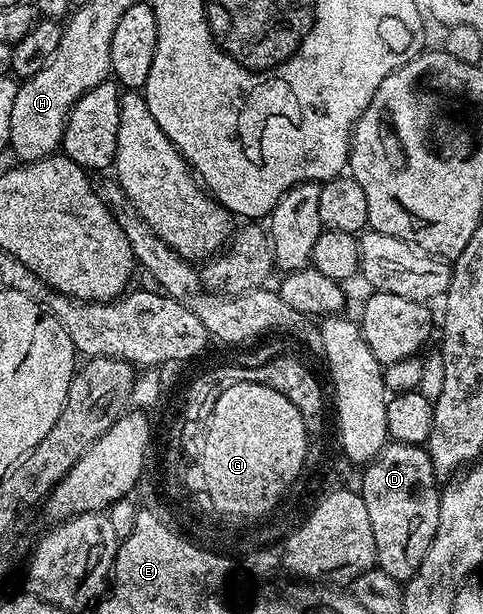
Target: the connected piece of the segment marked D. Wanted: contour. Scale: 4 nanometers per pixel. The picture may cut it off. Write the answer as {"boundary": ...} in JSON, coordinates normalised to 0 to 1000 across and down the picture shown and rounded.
{"boundary":[[[822,720],[801,721],[799,728],[756,757],[749,775],[749,795],[745,793],[745,806],[754,811],[754,826],[762,829],[762,845],[770,849],[770,876],[778,876],[778,919],[781,923],[795,928],[795,935],[812,935],[812,941],[834,948],[853,941],[853,935],[861,935],[861,928],[870,928],[870,915],[878,915],[878,902],[886,902],[886,889],[894,889],[894,876],[903,876],[903,857],[911,850],[911,777],[899,770],[894,759],[894,746],[888,735],[870,723],[826,723]]]}

